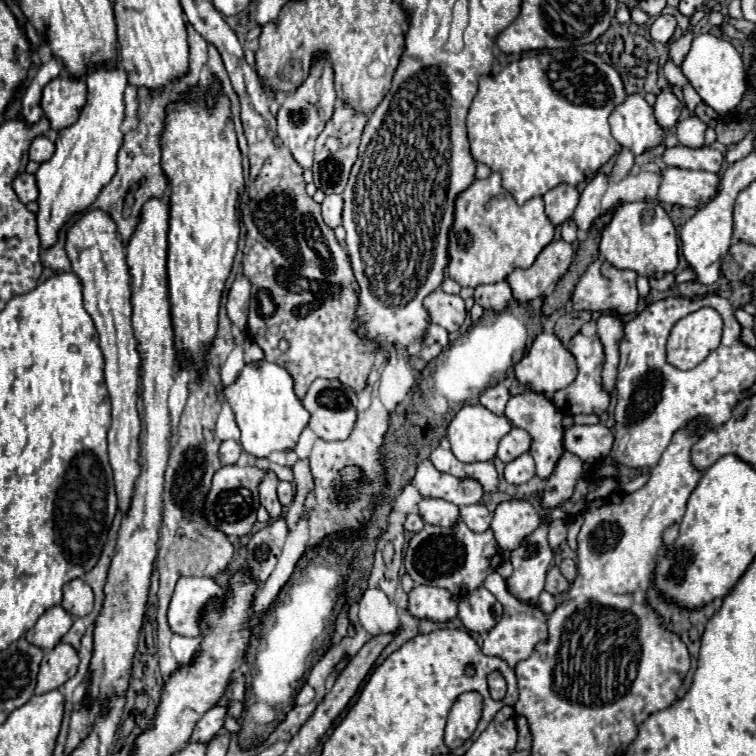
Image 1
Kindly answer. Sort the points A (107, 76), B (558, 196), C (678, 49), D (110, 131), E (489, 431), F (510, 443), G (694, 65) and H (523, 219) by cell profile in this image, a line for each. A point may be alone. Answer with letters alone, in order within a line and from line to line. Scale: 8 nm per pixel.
A D
B
C
E
F
G
H

